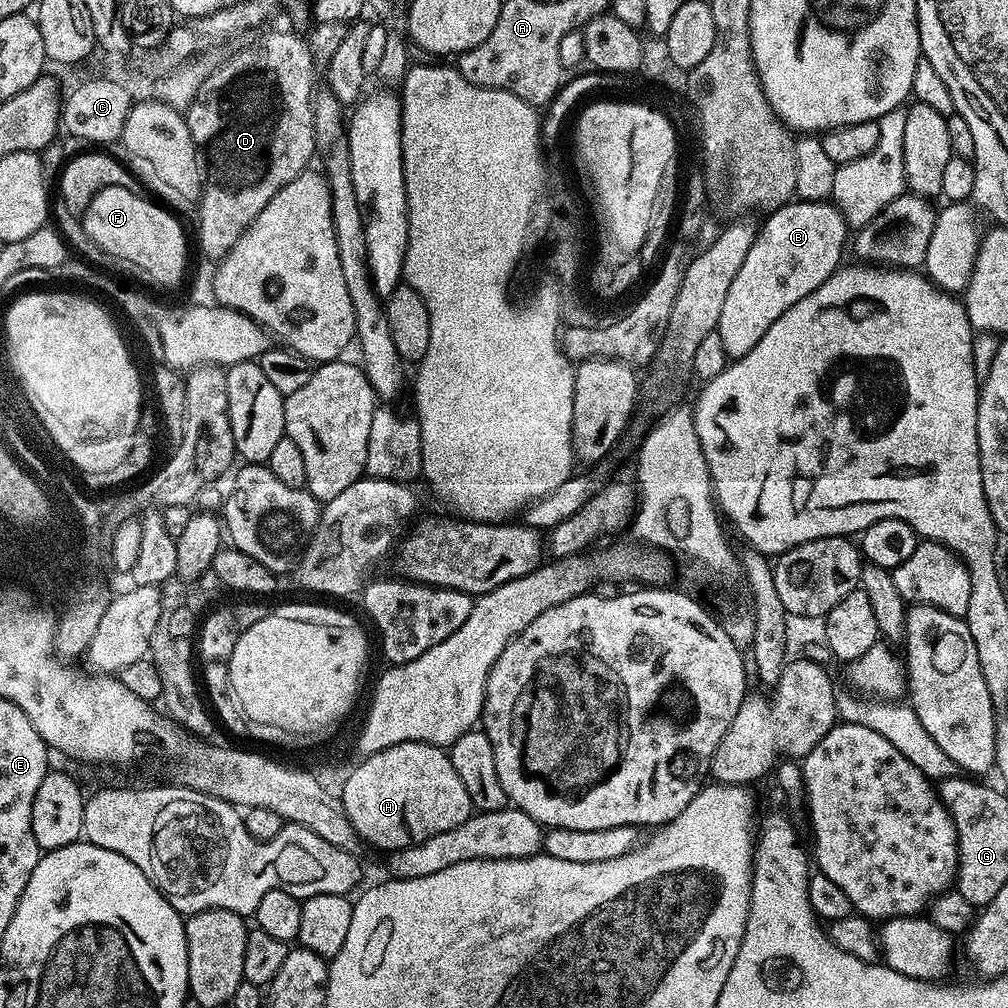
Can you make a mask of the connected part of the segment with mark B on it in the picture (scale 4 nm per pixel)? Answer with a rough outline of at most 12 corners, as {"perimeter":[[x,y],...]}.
{"perimeter":[[827,199],[759,225],[716,331],[730,358],[841,267]]}

